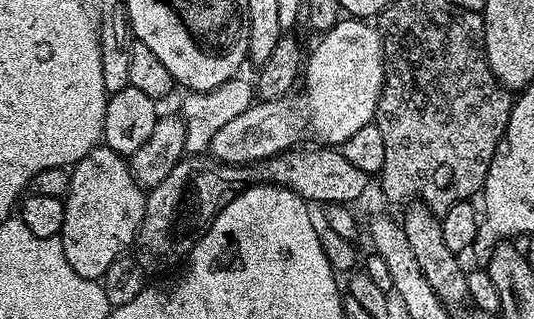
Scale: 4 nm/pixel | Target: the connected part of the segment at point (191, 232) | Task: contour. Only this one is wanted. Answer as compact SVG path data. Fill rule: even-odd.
M314 145L308 151L288 149L278 155L262 159L259 163L236 165L221 163L203 155L191 155L180 159L169 177L161 185L146 192L145 217L139 226L137 236L137 258L144 272L163 271L174 263L182 264L207 232L212 221L229 201L245 187L270 185L284 187L297 193L308 204L351 205L367 191L369 177L345 161L342 150L331 145Z

